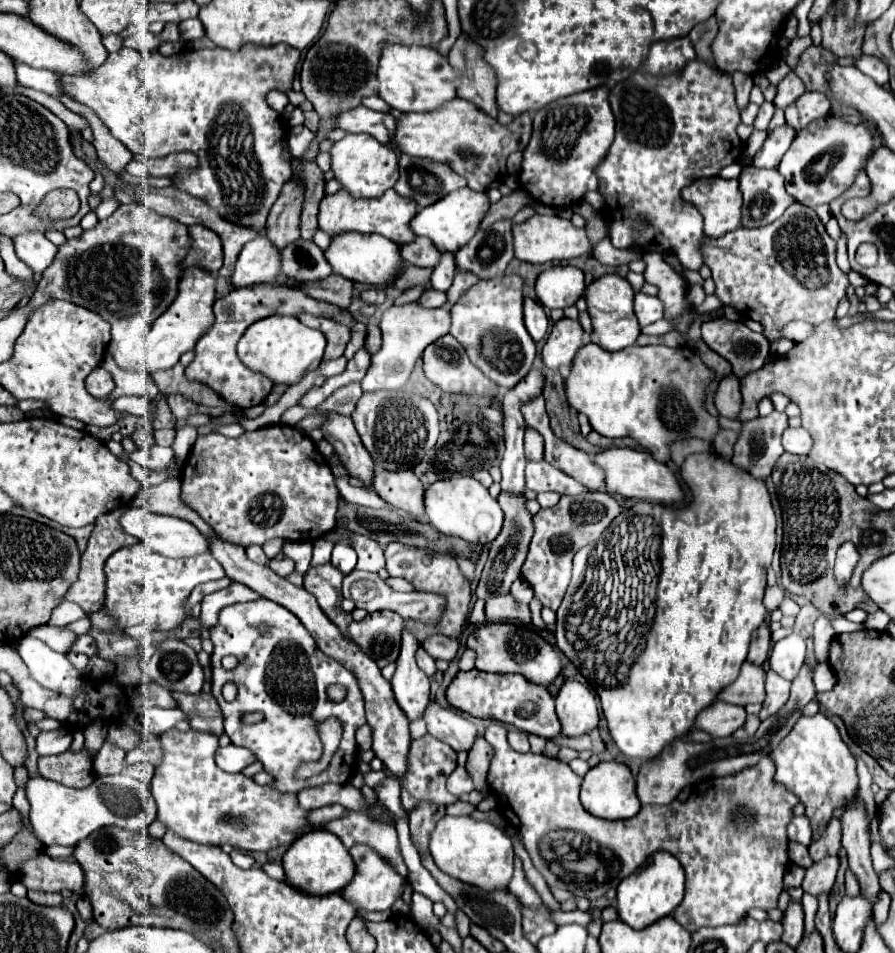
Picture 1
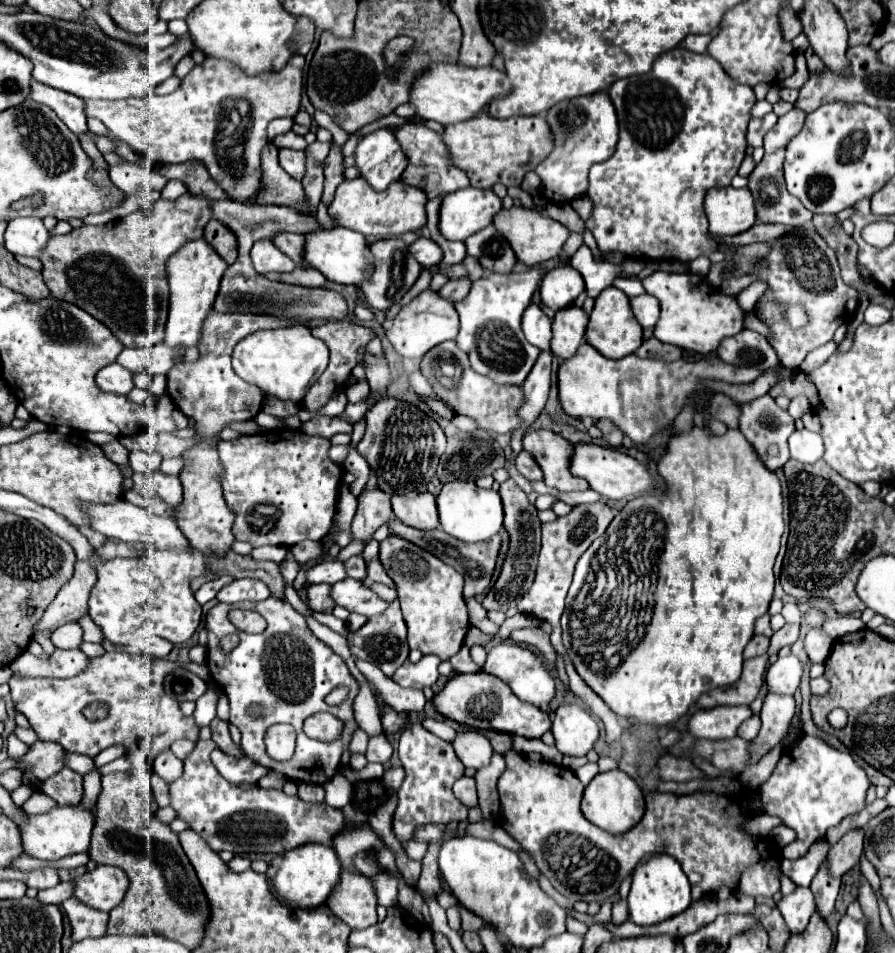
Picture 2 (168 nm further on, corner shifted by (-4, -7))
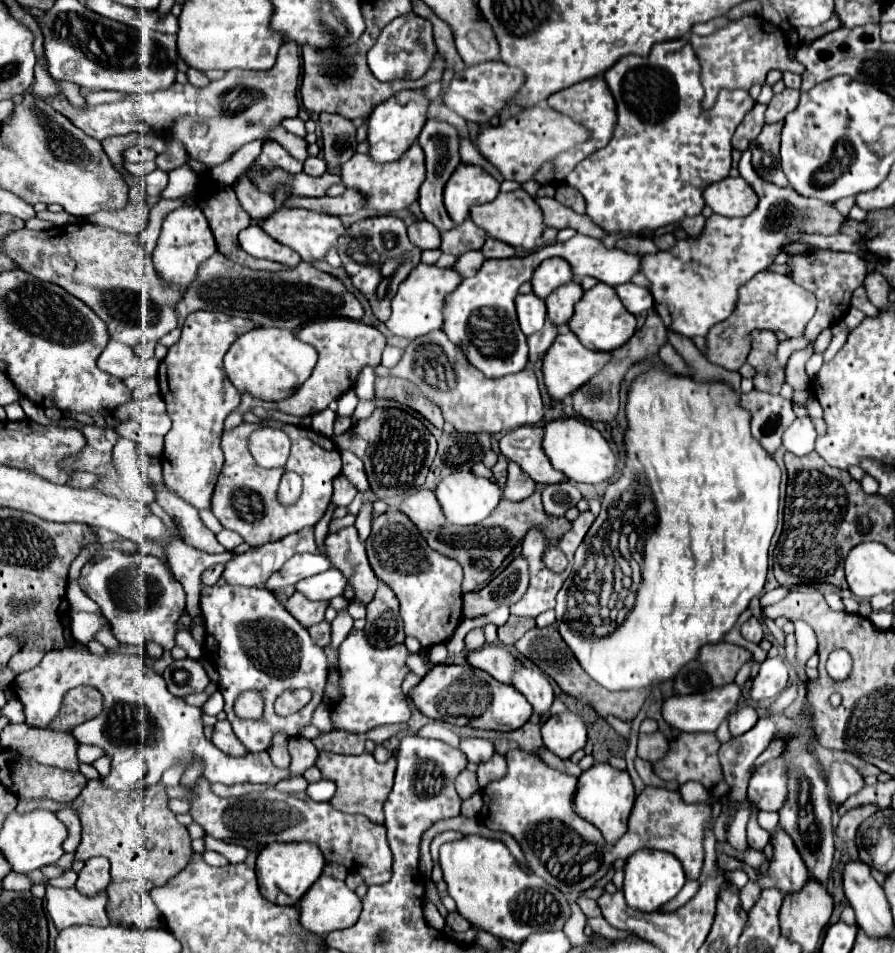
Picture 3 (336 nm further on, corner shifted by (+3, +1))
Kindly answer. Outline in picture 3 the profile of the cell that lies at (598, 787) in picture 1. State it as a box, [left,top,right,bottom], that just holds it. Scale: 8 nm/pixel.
[575,762,635,844]

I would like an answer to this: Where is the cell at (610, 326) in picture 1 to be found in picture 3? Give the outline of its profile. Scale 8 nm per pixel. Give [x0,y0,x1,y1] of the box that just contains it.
[569,282,635,352]

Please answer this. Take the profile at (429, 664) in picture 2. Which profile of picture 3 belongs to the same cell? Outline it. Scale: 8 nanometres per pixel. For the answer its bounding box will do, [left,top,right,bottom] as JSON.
[331,630,411,732]

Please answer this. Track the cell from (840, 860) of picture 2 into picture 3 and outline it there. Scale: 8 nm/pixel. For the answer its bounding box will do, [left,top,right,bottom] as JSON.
[835,804,877,842]

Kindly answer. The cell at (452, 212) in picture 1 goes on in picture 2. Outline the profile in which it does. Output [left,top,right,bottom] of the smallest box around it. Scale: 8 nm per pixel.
[440,186,502,240]

